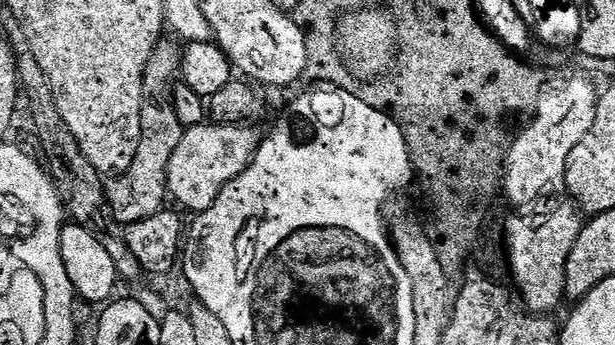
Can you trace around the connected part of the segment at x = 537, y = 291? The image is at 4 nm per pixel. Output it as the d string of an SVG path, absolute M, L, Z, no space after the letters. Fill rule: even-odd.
M571 203L568 204L554 209L541 224L525 232L512 232L509 236L507 233L506 256L510 268L512 264L512 276L516 279L518 292L520 287L523 307L529 312L552 314L560 303L565 303L566 258L570 258L570 250L574 242L578 242L582 227L581 213Z

